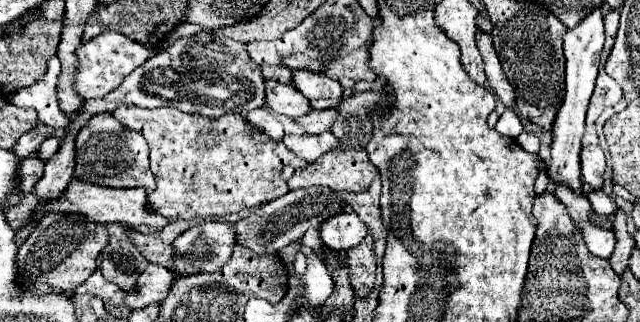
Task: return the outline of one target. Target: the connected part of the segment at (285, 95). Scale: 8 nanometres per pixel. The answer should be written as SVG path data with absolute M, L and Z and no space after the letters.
M265 79L265 101L273 111L291 119L297 119L309 111L307 97L303 97L293 85L281 85L275 79Z

